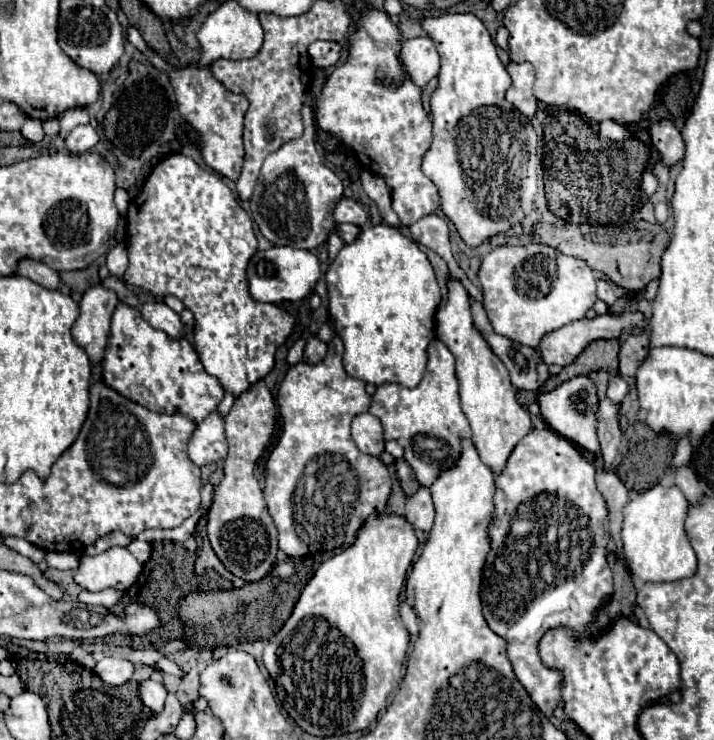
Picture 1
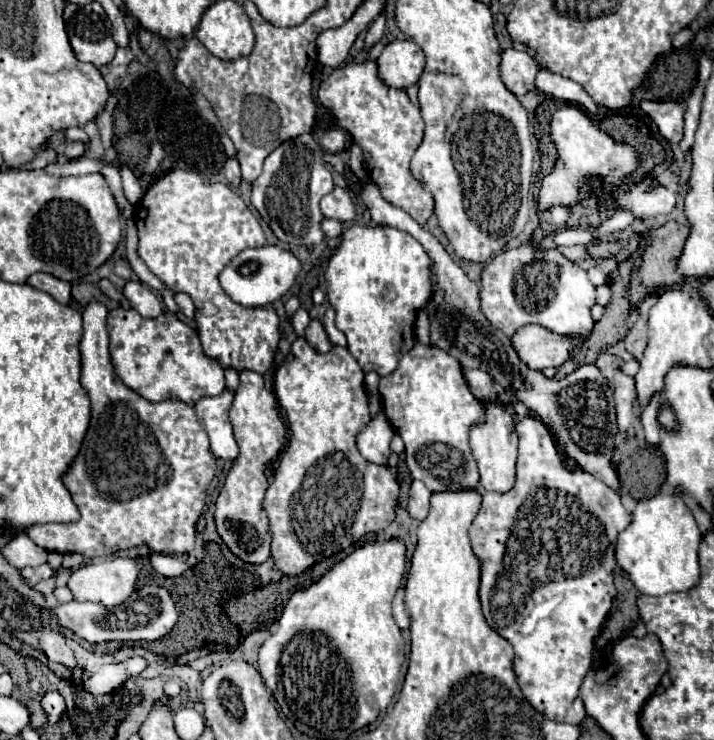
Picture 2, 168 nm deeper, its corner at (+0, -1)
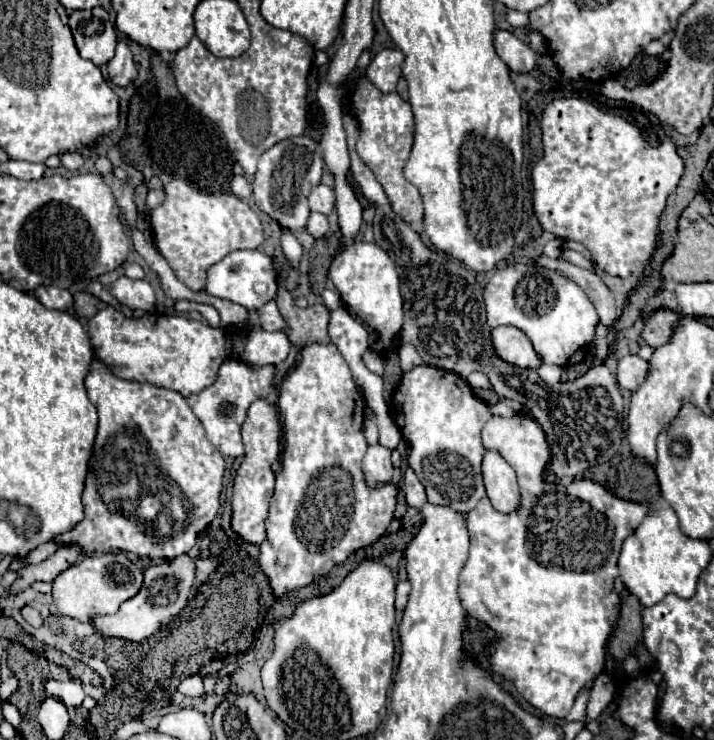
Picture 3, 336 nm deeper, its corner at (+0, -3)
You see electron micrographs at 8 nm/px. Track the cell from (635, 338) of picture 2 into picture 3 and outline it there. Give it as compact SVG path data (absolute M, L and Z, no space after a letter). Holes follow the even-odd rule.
M657 310L651 314L651 318L647 320L645 328L643 328L643 340L657 348L661 344L667 344L673 336L673 328L677 326L677 320L679 320L679 314L673 312L673 310Z

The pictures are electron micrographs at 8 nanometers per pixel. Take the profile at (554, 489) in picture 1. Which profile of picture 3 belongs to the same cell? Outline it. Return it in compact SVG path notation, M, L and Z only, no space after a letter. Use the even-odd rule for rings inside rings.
M513 414L509 418L491 416L481 430L481 440L483 440L483 446L487 450L499 452L511 464L511 468L517 472L517 480L519 480L519 488L521 488L521 506L513 514L501 514L491 506L489 500L481 500L477 504L477 508L473 508L473 512L467 514L467 530L471 536L471 548L469 548L469 560L467 560L467 564L459 576L459 598L461 598L461 604L467 610L467 614L471 618L477 618L479 622L483 622L495 634L495 640L489 642L491 670L501 674L505 680L511 680L515 684L517 692L531 706L541 710L543 714L555 716L555 718L565 718L565 714L571 710L577 694L585 688L589 688L593 684L593 680L597 678L597 674L603 670L605 646L607 646L607 640L609 640L613 626L617 622L617 616L619 616L619 596L613 588L613 580L619 574L617 572L617 558L619 558L619 552L621 552L625 538L629 534L633 534L635 528L643 522L643 518L649 514L649 506L621 500L621 498L609 494L603 486L599 486L599 484L595 486L595 482L591 482L591 480L583 480L583 486L559 486L559 484L545 482L541 476L543 476L545 466L551 458L551 450L549 450L549 444L545 440L541 426L533 418L529 418L527 414Z

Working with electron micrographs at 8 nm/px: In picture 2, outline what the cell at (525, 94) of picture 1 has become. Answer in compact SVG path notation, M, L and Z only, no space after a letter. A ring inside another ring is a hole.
M513 48L501 54L501 76L511 94L525 96L535 90L537 64L527 52L517 52Z

